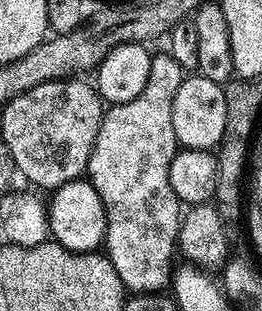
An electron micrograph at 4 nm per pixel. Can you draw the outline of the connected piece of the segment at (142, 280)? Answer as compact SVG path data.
M168 51L156 53L151 62L151 74L147 74L147 86L143 86L143 94L139 94L139 98L131 98L131 102L106 107L99 126L99 138L95 138L95 146L91 150L87 179L95 186L105 211L103 252L111 266L115 266L115 274L119 274L123 286L133 294L157 294L168 289L175 272L173 256L183 205L175 190L171 190L169 173L171 158L175 158L179 150L175 126L171 126L171 102L175 102L175 94L186 75L186 69L181 68Z

